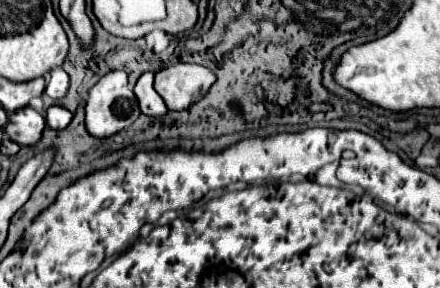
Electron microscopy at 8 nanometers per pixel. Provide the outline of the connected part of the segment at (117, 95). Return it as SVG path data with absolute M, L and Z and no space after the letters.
M112 70L98 80L98 84L90 90L88 104L86 104L86 130L96 138L108 138L128 126L140 116L138 100L134 92L128 88L128 76L120 70Z

